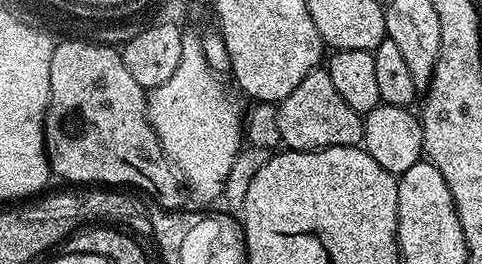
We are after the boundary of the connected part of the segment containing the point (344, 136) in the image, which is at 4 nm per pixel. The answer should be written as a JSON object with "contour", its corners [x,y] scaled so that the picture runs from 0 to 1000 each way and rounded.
{"contour":[[[676,258],[651,261],[591,379],[577,386],[573,436],[583,538],[598,568],[641,580],[683,557],[745,557],[753,545],[753,443],[699,360]]]}

